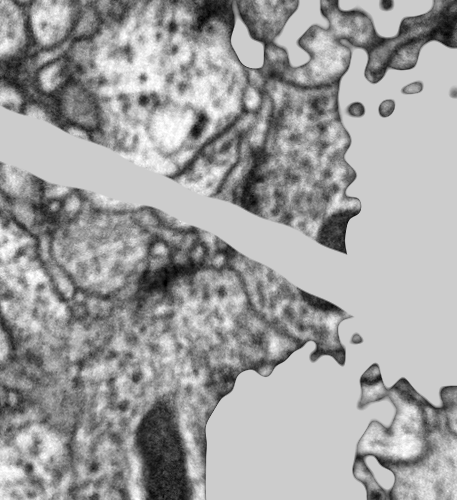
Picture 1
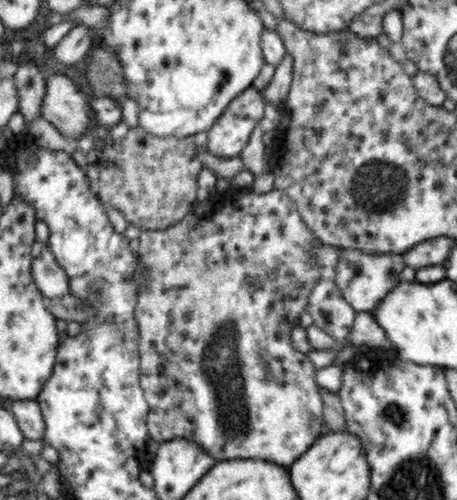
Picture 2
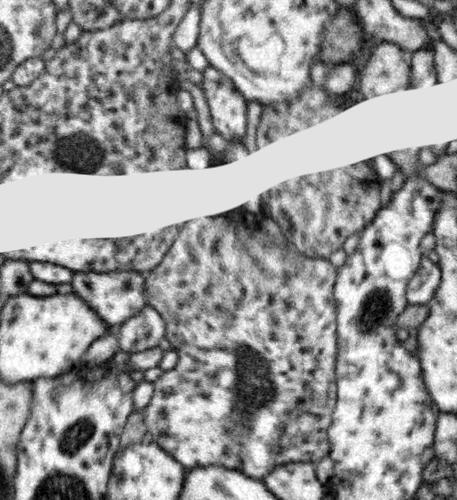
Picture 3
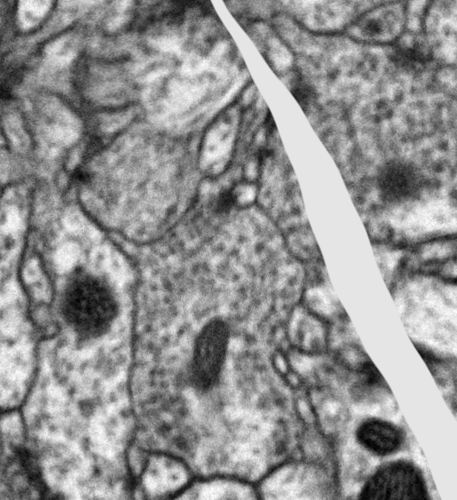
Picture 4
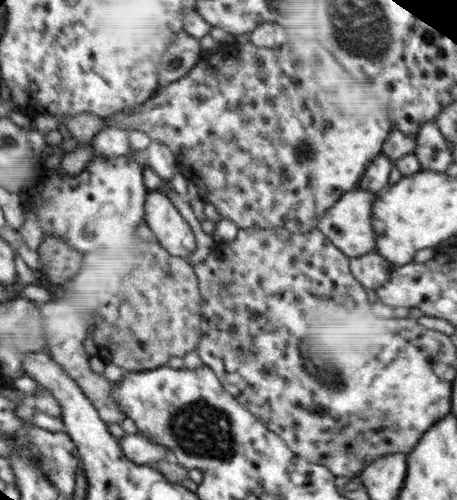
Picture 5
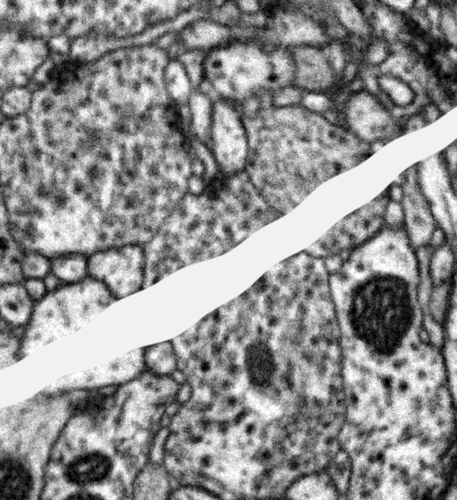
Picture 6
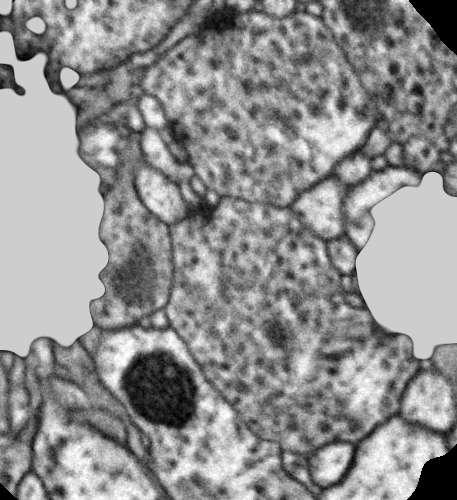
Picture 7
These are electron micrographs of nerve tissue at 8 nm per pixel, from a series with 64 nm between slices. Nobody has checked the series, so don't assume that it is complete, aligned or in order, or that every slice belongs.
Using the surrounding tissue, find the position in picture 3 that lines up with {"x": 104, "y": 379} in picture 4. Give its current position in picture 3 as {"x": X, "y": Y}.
{"x": 359, "y": 389}

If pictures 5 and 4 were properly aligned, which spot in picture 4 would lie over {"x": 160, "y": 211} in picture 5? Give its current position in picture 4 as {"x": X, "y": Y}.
{"x": 224, "y": 127}

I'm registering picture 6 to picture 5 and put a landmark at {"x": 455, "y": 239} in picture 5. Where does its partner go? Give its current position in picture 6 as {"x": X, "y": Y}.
{"x": 81, "y": 402}

